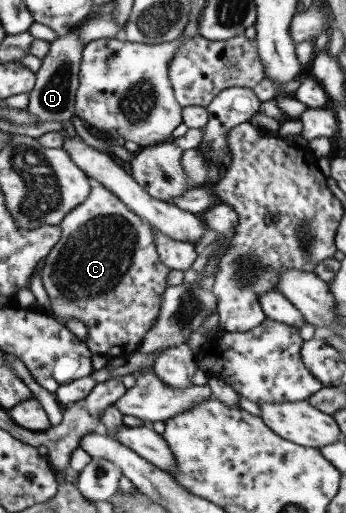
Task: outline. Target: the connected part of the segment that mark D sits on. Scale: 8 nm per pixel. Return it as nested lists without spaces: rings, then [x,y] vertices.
[[[82,24],[73,28],[68,35],[58,36],[50,44],[47,56],[42,60],[40,69],[35,73],[35,86],[30,91],[30,102],[26,109],[31,111],[39,121],[66,121],[75,115],[75,93],[79,86],[79,71],[82,61],[82,50],[87,43],[83,38],[80,38],[80,27]]]

